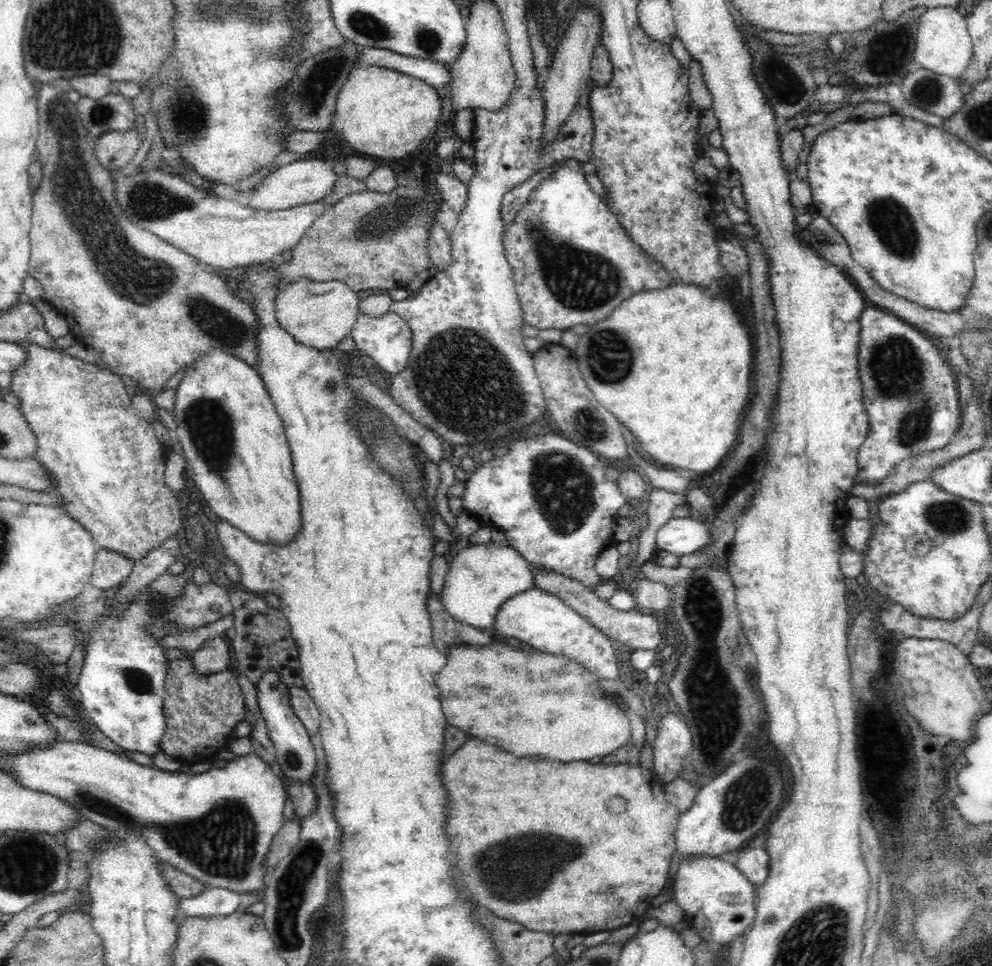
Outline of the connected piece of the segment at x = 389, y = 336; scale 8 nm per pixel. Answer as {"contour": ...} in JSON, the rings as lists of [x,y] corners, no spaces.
{"contour":[[[360,311],[350,335],[356,342],[357,353],[368,355],[382,370],[390,374],[404,370],[412,348],[412,333],[406,321],[402,320],[398,314],[388,312],[380,318],[372,318]]]}

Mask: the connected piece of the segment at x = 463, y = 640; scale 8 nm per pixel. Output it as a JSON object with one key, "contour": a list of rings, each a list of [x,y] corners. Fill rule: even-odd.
{"contour":[[[431,591],[426,598],[426,611],[432,627],[432,642],[443,655],[447,654],[450,647],[487,645],[491,642],[490,635],[484,633],[484,630],[452,619],[440,602],[438,594]]]}

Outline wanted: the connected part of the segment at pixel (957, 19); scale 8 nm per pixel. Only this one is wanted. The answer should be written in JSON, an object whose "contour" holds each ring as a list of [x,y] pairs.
{"contour":[[[934,7],[925,10],[920,22],[913,58],[914,67],[958,80],[974,58],[975,47],[965,16],[958,8]]]}

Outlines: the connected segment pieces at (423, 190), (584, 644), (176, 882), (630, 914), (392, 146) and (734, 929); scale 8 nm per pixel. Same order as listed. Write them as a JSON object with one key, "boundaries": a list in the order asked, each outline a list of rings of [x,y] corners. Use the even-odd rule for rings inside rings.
{"boundaries":[[[[416,178],[411,179],[406,185],[396,185],[394,190],[387,192],[374,192],[374,191],[362,191],[354,194],[349,194],[342,198],[337,204],[331,206],[328,212],[325,212],[320,218],[314,221],[314,224],[305,232],[305,235],[300,239],[300,242],[293,248],[292,257],[288,261],[277,261],[277,265],[273,267],[274,273],[276,273],[276,280],[274,280],[274,287],[276,287],[276,295],[284,290],[290,283],[304,278],[308,281],[314,282],[328,282],[328,280],[338,280],[343,282],[350,288],[350,290],[358,293],[365,290],[392,290],[393,288],[407,288],[407,282],[410,282],[414,275],[420,274],[423,270],[433,270],[433,264],[429,257],[429,232],[431,226],[436,222],[436,215],[440,211],[441,205],[444,199],[442,196],[435,200],[430,194],[430,185],[425,186],[423,180]]],[[[536,586],[504,601],[495,618],[493,631],[526,642],[535,650],[567,656],[600,679],[618,679],[616,650],[612,647],[611,638],[560,597],[544,592]]],[[[156,858],[156,869],[160,871],[167,888],[177,898],[190,898],[199,896],[207,887],[191,878],[191,872],[186,869],[178,870],[171,864]]],[[[478,738],[468,740],[456,754],[442,766],[442,782],[446,782],[446,790],[450,794],[450,818],[445,826],[445,834],[457,858],[457,870],[462,876],[462,888],[469,894],[474,904],[477,904],[485,912],[495,917],[516,921],[534,932],[559,934],[592,935],[594,932],[614,931],[618,928],[636,923],[639,918],[646,916],[647,910],[654,900],[667,886],[668,870],[672,854],[674,854],[674,830],[681,812],[669,801],[664,792],[663,785],[656,778],[654,772],[643,767],[643,764],[630,766],[627,763],[610,765],[598,763],[592,765],[588,762],[544,762],[538,758],[516,758],[504,750],[498,750]],[[624,796],[625,810],[620,814],[608,812],[608,800]]],[[[354,67],[337,95],[335,127],[342,144],[369,158],[404,158],[438,124],[440,98],[433,86],[382,67]]],[[[694,857],[684,859],[677,872],[673,899],[687,915],[690,927],[696,931],[701,942],[717,944],[719,948],[728,947],[754,923],[757,916],[754,903],[756,886],[735,865],[719,857]]]]}

